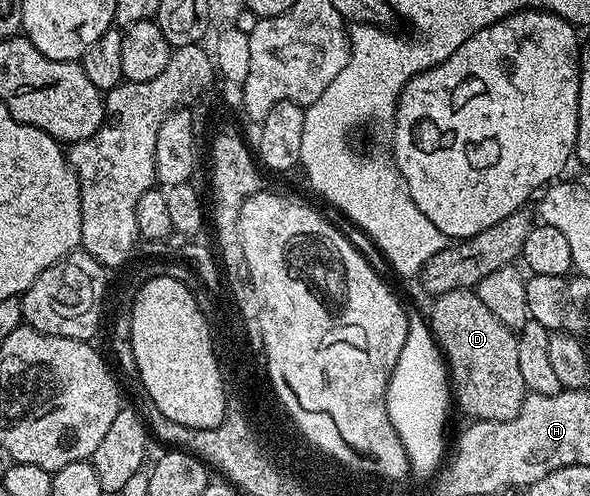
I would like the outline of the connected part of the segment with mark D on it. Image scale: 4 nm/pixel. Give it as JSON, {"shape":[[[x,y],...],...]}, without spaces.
{"shape":[[[457,289],[441,293],[433,298],[428,322],[430,330],[441,350],[441,357],[449,374],[450,392],[453,404],[467,419],[477,421],[506,421],[512,419],[520,411],[528,392],[524,378],[520,375],[518,337],[515,330],[504,327],[484,303],[480,303],[474,289]]]}

